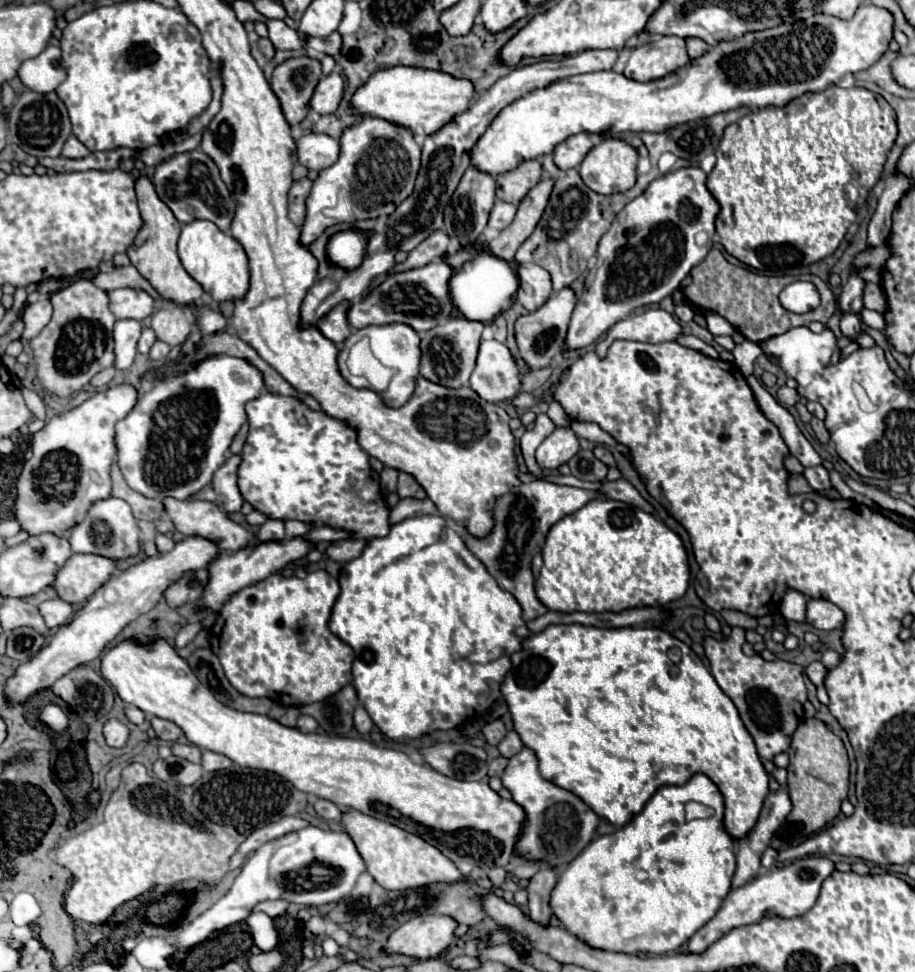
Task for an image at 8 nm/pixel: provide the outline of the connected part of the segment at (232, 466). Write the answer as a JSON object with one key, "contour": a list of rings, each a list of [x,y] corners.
{"contour":[[[231,456],[213,476],[213,490],[217,494],[217,500],[219,500],[219,506],[227,512],[227,514],[233,514],[233,512],[239,512],[241,506],[243,506],[243,498],[241,498],[241,492],[237,490],[237,468],[241,464],[241,456]]]}

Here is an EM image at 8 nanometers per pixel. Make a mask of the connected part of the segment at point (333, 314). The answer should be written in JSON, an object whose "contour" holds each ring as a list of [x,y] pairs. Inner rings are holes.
{"contour":[[[339,302],[337,306],[333,306],[333,310],[329,310],[329,314],[325,314],[325,318],[317,322],[317,328],[321,330],[321,334],[333,340],[335,344],[343,342],[351,334],[349,320],[347,320],[349,306],[351,302]]]}

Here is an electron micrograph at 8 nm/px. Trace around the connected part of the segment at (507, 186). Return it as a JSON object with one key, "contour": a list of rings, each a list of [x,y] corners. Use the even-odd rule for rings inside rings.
{"contour":[[[525,160],[515,170],[497,176],[499,182],[499,198],[511,204],[519,204],[521,198],[541,180],[543,166],[537,160]]]}

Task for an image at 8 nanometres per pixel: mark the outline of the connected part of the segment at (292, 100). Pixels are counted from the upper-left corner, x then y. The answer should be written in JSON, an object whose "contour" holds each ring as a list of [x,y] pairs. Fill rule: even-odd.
{"contour":[[[301,56],[279,64],[271,78],[271,88],[281,100],[283,114],[289,124],[301,122],[309,112],[309,98],[321,78],[321,62]]]}

